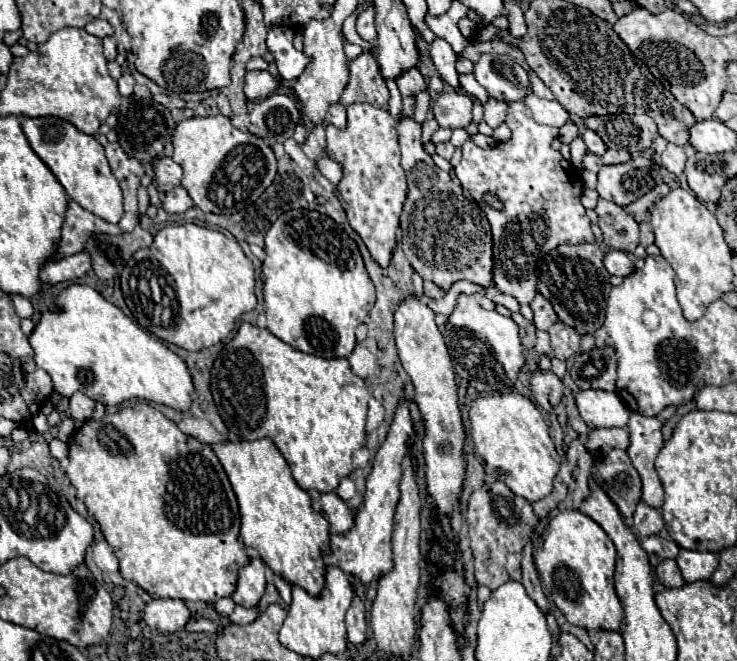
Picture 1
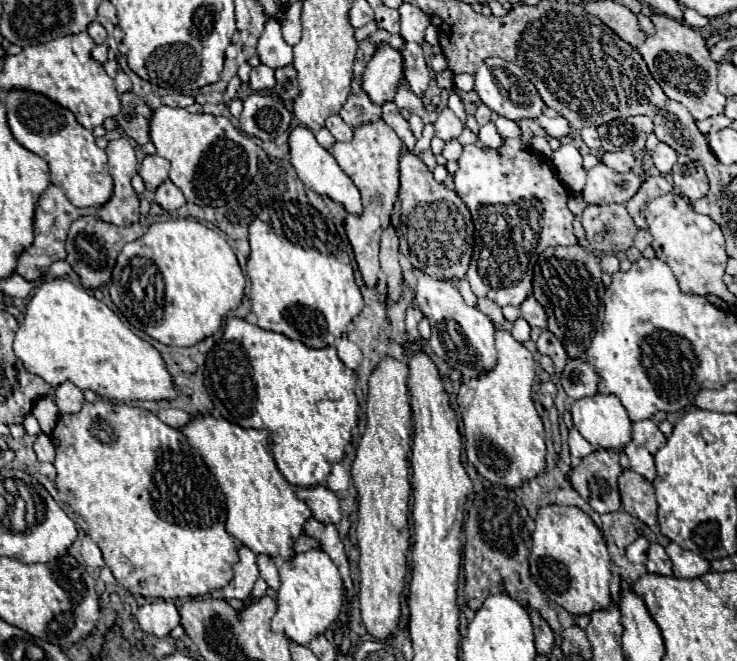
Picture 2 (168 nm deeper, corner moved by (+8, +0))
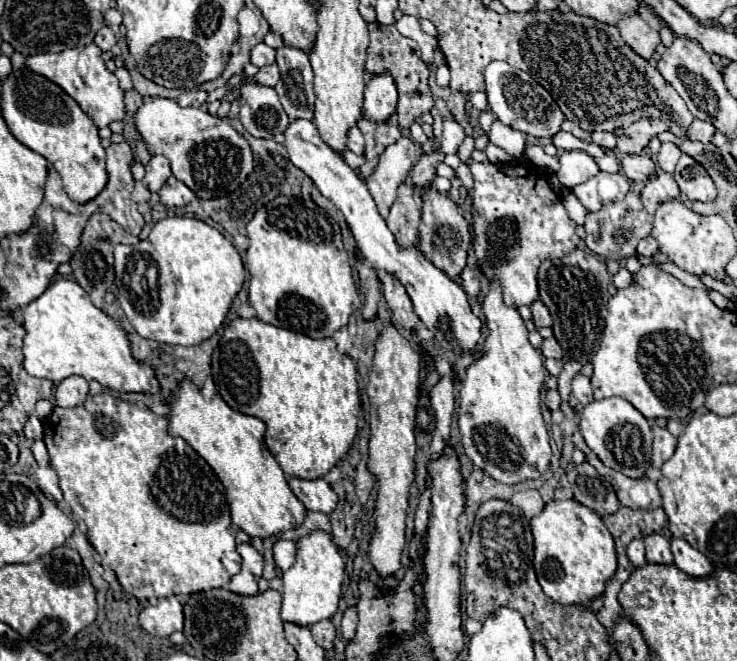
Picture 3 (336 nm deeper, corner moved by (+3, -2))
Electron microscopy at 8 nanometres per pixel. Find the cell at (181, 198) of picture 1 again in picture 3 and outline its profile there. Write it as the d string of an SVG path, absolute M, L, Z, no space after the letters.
M171 176L165 182L165 186L159 190L159 198L167 208L183 208L195 198L195 194L183 182L179 182L175 176Z

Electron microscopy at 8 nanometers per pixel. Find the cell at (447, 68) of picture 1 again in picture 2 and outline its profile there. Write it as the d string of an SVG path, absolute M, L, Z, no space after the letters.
M450 90L450 98L448 98L448 108L452 108L452 112L456 112L456 116L462 120L462 124L466 126L466 110L464 110L464 104L462 100L458 98L456 92Z

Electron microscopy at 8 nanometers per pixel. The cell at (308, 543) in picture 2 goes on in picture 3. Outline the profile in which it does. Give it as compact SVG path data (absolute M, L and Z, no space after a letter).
M277 540L273 544L273 558L275 558L277 568L287 570L295 562L295 556L297 556L297 542L295 540Z

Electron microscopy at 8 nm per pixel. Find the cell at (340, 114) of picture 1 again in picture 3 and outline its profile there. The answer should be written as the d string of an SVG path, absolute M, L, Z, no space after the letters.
M357 126L349 128L349 132L347 132L347 148L349 148L351 152L355 152L355 154L363 154L363 150L365 150L363 134L359 132Z

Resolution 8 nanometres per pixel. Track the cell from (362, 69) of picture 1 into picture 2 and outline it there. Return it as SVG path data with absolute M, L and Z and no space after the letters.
M354 80L352 82L352 92L350 92L346 104L342 106L340 116L342 116L342 120L350 128L358 128L358 126L370 124L374 120L380 120L382 118L382 108L376 106L376 104L372 104L370 98L364 94L360 82Z

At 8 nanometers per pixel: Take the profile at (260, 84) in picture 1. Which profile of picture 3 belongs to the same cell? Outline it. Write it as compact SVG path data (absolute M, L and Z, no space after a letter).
M277 64L259 68L259 72L255 74L255 80L257 80L259 84L263 84L263 86L275 86L277 80L279 80L279 68L277 68Z

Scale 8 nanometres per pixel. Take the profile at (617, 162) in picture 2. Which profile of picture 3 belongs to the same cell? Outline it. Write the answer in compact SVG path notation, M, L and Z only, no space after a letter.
M637 154L621 156L621 172L633 182L647 180L653 174L653 168L655 166L649 156L637 156Z

